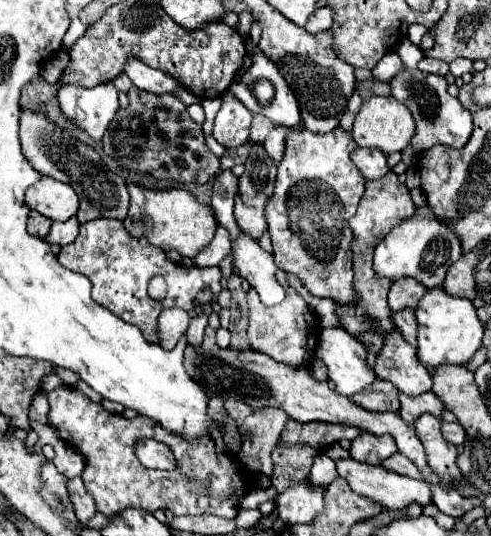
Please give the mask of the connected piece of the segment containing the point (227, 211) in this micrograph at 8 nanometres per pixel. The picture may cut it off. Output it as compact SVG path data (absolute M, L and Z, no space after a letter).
M222 171L218 173L214 179L214 189L212 189L212 209L216 215L216 221L228 229L231 240L236 240L240 231L236 227L236 219L234 219L234 197L238 193L238 179L234 177L234 173Z

